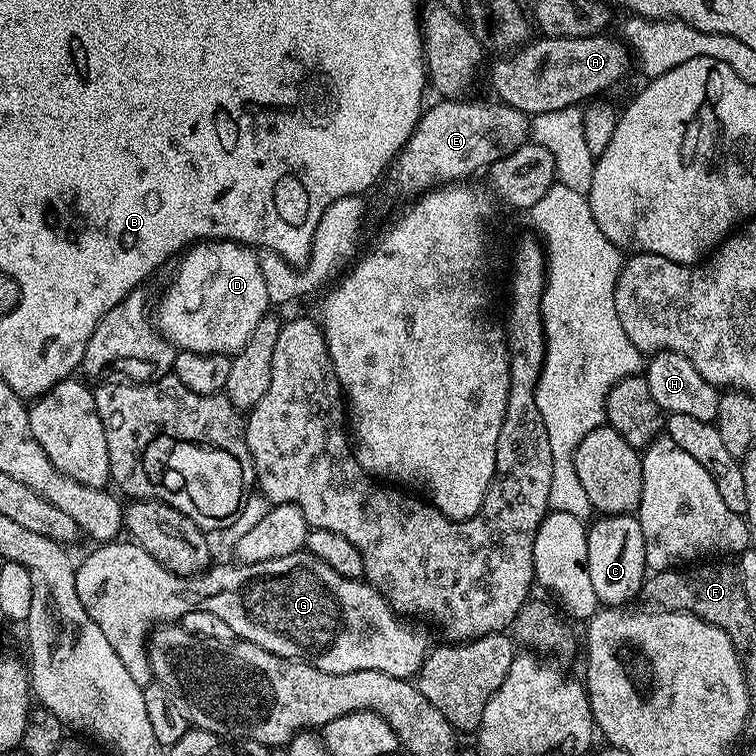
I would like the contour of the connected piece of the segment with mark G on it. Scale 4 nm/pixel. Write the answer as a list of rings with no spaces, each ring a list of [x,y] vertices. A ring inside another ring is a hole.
[[[134,542],[120,543],[101,543],[99,546],[93,547],[96,549],[84,561],[81,562],[80,560],[75,565],[77,592],[87,614],[98,624],[102,633],[106,634],[107,641],[110,642],[110,645],[114,648],[114,653],[118,654],[123,665],[126,666],[127,673],[134,678],[134,681],[142,689],[146,685],[153,683],[152,667],[148,661],[148,637],[152,635],[157,626],[168,626],[173,622],[179,622],[183,616],[190,614],[190,610],[210,610],[210,614],[218,614],[218,618],[222,618],[222,622],[226,622],[226,626],[230,626],[235,639],[245,640],[254,646],[262,646],[262,650],[270,650],[270,654],[278,654],[287,660],[302,660],[305,664],[313,664],[318,670],[326,670],[330,674],[346,674],[354,670],[382,670],[382,674],[390,674],[394,678],[402,678],[403,680],[412,680],[419,673],[422,662],[430,651],[427,634],[422,629],[415,628],[412,625],[415,623],[405,622],[397,613],[393,612],[392,607],[388,605],[388,599],[373,584],[368,583],[363,578],[358,580],[342,578],[342,574],[338,574],[338,570],[326,566],[326,562],[322,562],[320,558],[314,558],[314,554],[310,554],[307,550],[286,554],[286,558],[270,558],[270,562],[254,562],[253,564],[239,562],[219,564],[219,562],[216,562],[209,567],[207,572],[199,572],[196,576],[179,576],[170,570],[166,570],[166,566],[154,562],[154,558],[150,558],[150,554],[146,554],[146,550],[142,550],[142,546],[138,546]]]

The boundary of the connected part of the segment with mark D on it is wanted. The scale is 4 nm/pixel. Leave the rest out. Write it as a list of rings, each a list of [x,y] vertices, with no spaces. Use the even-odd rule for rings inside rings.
[[[231,240],[203,241],[189,247],[180,259],[182,260],[170,286],[156,306],[154,320],[157,331],[179,351],[235,355],[246,344],[254,327],[267,315],[270,308],[259,255],[249,245]]]

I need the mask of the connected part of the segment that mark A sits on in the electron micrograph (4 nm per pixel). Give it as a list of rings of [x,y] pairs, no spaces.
[[[601,34],[598,36],[583,36],[582,38],[570,38],[569,36],[553,36],[551,38],[539,38],[540,40],[533,39],[531,42],[515,49],[515,51],[513,51],[511,54],[505,55],[503,58],[496,58],[496,61],[494,61],[492,64],[492,88],[494,91],[496,91],[495,99],[497,101],[499,101],[499,103],[501,103],[501,104],[509,104],[509,106],[511,106],[511,108],[513,108],[514,110],[518,110],[519,112],[524,113],[524,115],[529,117],[529,118],[531,118],[533,116],[537,116],[538,114],[546,114],[550,110],[562,110],[563,108],[574,108],[574,107],[583,105],[583,103],[582,103],[583,100],[589,99],[588,101],[591,101],[593,98],[596,98],[596,97],[591,98],[591,96],[596,96],[599,94],[599,92],[604,92],[607,90],[607,88],[614,87],[615,84],[619,82],[619,80],[626,79],[628,76],[628,71],[630,71],[631,68],[634,68],[633,53],[631,51],[629,51],[629,49],[627,47],[625,47],[625,45],[623,43],[621,43],[621,41],[619,39],[615,38],[615,40],[614,40],[612,37],[610,37],[608,35],[609,34]]]

